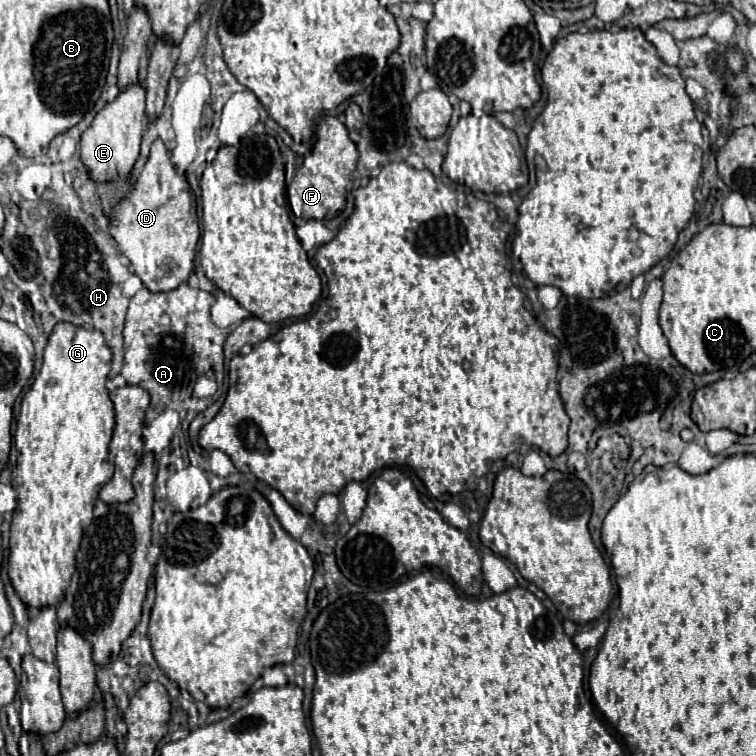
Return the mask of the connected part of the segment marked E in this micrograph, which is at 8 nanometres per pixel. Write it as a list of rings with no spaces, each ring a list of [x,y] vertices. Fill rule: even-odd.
[[[128,86],[118,98],[106,104],[94,118],[92,126],[82,134],[82,150],[80,158],[94,182],[112,182],[114,178],[126,180],[138,160],[140,154],[140,140],[146,124],[144,114],[144,88],[142,86]]]

